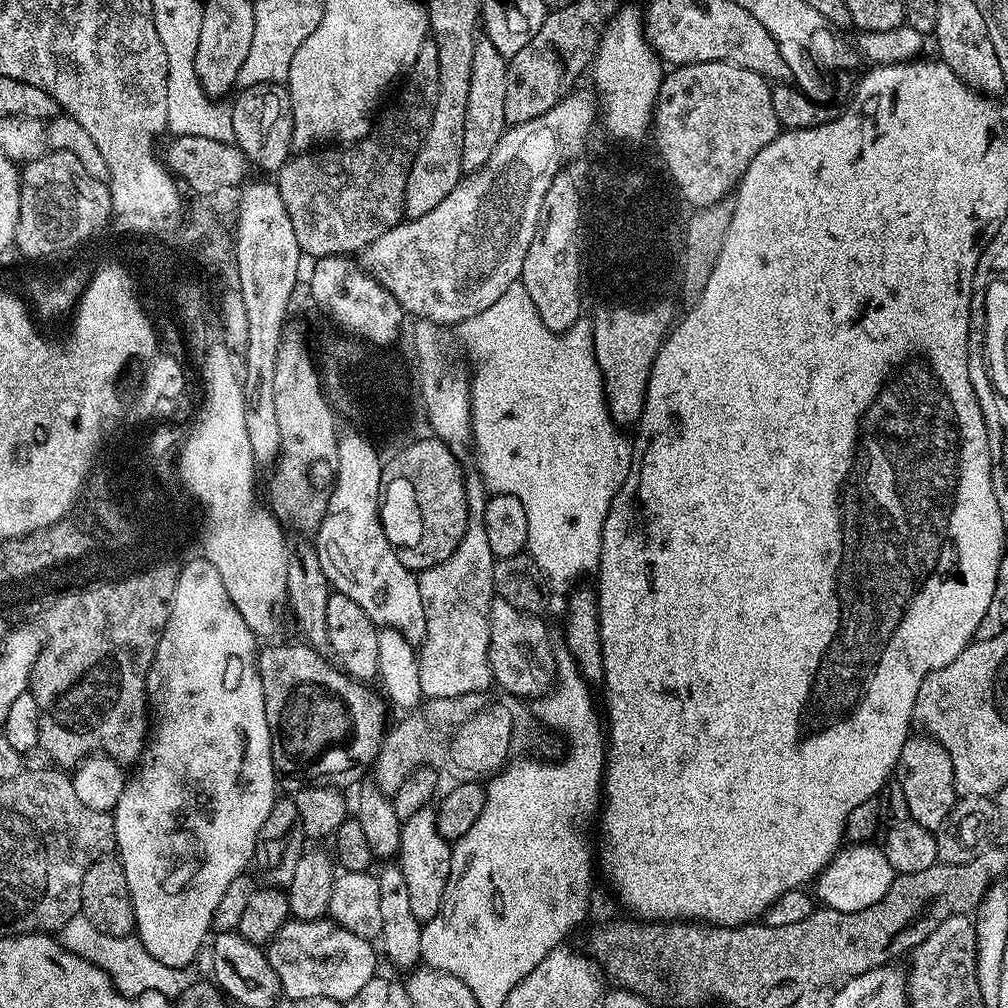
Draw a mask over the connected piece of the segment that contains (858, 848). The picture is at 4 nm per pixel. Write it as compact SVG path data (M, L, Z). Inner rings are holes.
M872 842L848 844L841 847L836 857L816 877L814 896L823 907L833 908L839 912L866 910L866 906L874 906L874 902L883 898L886 890L890 890L890 886L896 881L897 875L890 866L883 847Z

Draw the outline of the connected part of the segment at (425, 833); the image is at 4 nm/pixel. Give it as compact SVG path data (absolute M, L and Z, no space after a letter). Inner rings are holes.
M435 807L419 808L400 826L400 850L398 867L402 870L402 878L406 878L406 887L410 890L410 907L414 918L426 922L438 914L438 906L442 906L442 894L446 890L446 882L450 878L450 858L452 844L442 834L438 834Z

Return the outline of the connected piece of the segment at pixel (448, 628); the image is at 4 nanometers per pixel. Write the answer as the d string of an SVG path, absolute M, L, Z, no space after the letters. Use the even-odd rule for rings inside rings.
M479 475L465 479L468 525L458 550L446 562L425 568L418 576L418 590L426 610L426 634L418 648L418 682L422 682L424 696L454 698L471 692L482 692L493 687L488 661L490 642L490 606L494 599L492 579L497 557L490 550L486 538L484 511L490 495Z

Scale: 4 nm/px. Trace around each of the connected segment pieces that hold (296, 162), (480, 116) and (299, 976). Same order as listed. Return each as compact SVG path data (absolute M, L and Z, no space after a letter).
M425 42L422 50L418 50L418 58L406 73L403 81L404 89L400 92L400 97L396 100L396 108L392 108L384 116L384 121L377 123L372 131L359 141L355 146L345 147L340 152L328 152L332 150L313 150L293 155L280 168L274 183L282 194L282 206L286 206L286 214L290 214L290 222L294 222L294 238L298 238L298 246L305 257L319 258L322 256L339 256L341 254L359 254L363 252L367 244L372 244L374 238L386 234L386 230L393 228L395 224L401 223L405 219L404 214L404 180L408 177L408 167L412 164L412 157L416 155L416 150L424 140L424 131L430 126L430 118L434 110L436 101L436 48L431 42Z
M487 38L477 39L474 46L474 58L471 59L470 95L466 101L466 126L462 130L462 173L477 172L486 162L490 162L490 154L494 154L494 146L498 146L498 138L502 138L506 127L506 70L508 60L498 50L494 50Z
M331 918L288 919L276 937L268 941L266 951L270 966L274 966L274 974L278 974L281 993L287 999L289 996L292 1002L302 998L334 998L341 1002L349 1000L378 972L377 949L373 941L359 937Z

